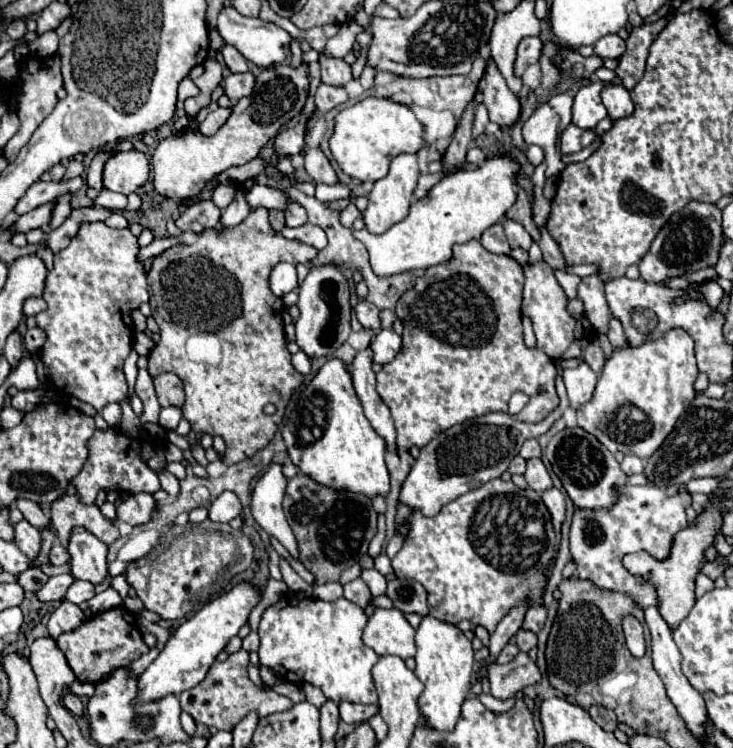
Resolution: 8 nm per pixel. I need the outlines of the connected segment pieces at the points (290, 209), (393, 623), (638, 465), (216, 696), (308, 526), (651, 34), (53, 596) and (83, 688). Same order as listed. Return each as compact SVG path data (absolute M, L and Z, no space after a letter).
M288 203L288 207L284 209L286 213L286 227L300 227L308 221L306 217L306 209L298 203Z
M376 609L364 629L364 643L376 651L376 655L398 655L400 659L414 657L414 627L408 623L402 611Z
M626 455L622 461L622 471L626 475L634 475L634 473L644 473L644 459L636 457L636 455Z
M242 649L228 655L228 659L224 663L218 663L218 661L212 663L212 667L208 669L202 683L198 683L196 687L192 687L192 689L178 695L182 711L190 713L194 717L194 721L198 721L198 723L230 731L250 711L258 711L260 717L268 717L272 713L292 709L294 703L288 697L282 697L274 691L264 691L248 679L248 671L246 671L248 663L250 663L248 653L242 651Z
M298 473L288 481L282 507L298 543L300 563L314 575L314 585L338 581L340 573L366 553L368 543L376 535L376 511L370 499L348 491L328 491L328 487L320 487L308 475Z
M658 19L656 23L634 27L634 31L630 33L630 37L626 41L626 51L620 57L620 65L616 69L616 75L622 79L622 85L628 91L632 91L636 87L636 83L642 79L648 49L664 27L666 27L666 19Z
M64 573L64 575L56 575L56 577L50 577L48 583L46 583L36 595L38 595L38 599L44 601L44 603L50 603L50 601L62 601L64 595L66 595L66 591L68 591L68 587L70 587L72 583L74 583L72 575L68 575L68 573Z
M74 681L72 685L64 688L64 692L73 693L78 697L91 697L95 693L95 686L92 683L82 683L81 681Z

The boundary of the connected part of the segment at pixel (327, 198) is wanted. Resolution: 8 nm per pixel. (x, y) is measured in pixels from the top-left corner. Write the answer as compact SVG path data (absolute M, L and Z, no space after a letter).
M336 183L336 185L316 185L316 199L318 201L324 201L324 203L330 203L330 201L338 201L338 199L346 199L350 197L352 191L342 185L342 183Z

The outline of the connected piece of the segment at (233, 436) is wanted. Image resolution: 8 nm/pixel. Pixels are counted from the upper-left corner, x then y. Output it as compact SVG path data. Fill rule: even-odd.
M258 207L254 209L240 225L228 229L228 227L220 227L220 229L208 229L204 233L200 233L198 241L192 243L192 245L172 245L170 249L166 249L164 253L160 253L158 257L154 257L152 261L152 267L146 275L148 279L148 293L150 293L150 307L152 307L152 317L156 319L158 327L160 327L160 341L154 345L154 349L148 353L148 373L152 377L158 377L160 373L176 373L182 381L184 381L184 391L186 391L186 403L182 407L182 413L184 413L184 419L192 425L192 431L198 433L198 435L220 435L226 443L226 453L224 453L224 463L226 465L234 465L234 463L240 463L244 461L246 457L252 457L256 451L264 449L270 439L274 437L282 417L284 417L284 411L286 411L286 405L292 397L292 393L302 385L304 377L292 367L290 363L290 353L286 349L286 339L284 339L284 321L282 321L282 313L284 313L284 303L282 299L278 299L270 287L268 287L268 275L272 271L274 265L278 265L280 261L288 261L292 265L296 263L308 263L312 259L316 259L316 249L302 243L302 241L294 241L294 239L284 239L282 235L278 235L272 225L268 223L268 209L264 207ZM266 403L274 403L276 405L276 413L274 415L264 415L264 405Z

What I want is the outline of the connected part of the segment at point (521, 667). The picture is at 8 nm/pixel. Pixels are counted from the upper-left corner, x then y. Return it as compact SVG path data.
M518 653L512 663L492 665L488 667L490 693L496 699L510 699L520 693L524 687L540 681L540 671L536 663L526 655Z

